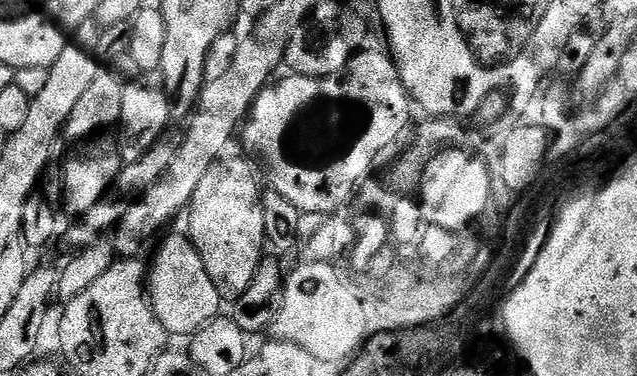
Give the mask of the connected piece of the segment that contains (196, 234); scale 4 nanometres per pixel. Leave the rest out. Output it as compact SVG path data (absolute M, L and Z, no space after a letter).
M220 158L201 178L201 186L193 194L185 212L186 235L194 244L213 286L217 286L224 301L240 300L257 274L257 266L265 258L265 220L261 203L261 187L255 181L255 172L243 160Z

